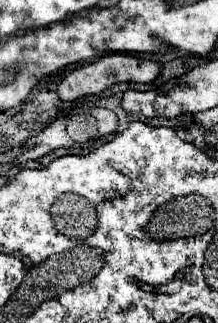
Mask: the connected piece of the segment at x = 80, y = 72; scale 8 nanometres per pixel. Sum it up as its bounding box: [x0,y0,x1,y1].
[57,54,161,102]

